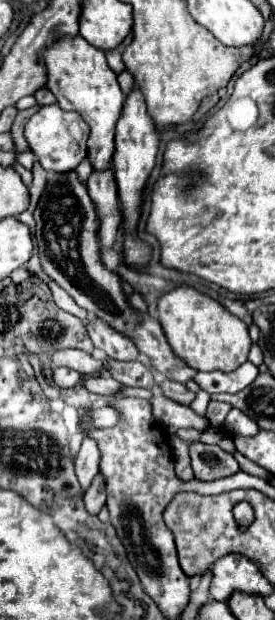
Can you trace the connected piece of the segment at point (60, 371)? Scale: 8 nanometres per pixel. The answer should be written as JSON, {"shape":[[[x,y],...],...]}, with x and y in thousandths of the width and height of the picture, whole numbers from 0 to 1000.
{"shape":[[[207,594],[207,597],[193,597],[193,616],[222,626],[273,623],[295,616],[295,603],[273,597],[251,597],[251,594]]]}

